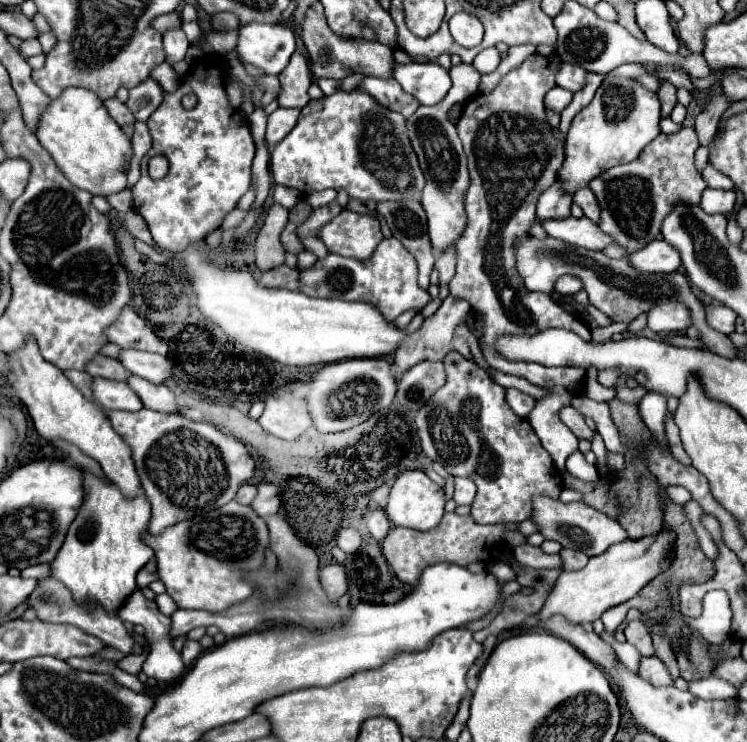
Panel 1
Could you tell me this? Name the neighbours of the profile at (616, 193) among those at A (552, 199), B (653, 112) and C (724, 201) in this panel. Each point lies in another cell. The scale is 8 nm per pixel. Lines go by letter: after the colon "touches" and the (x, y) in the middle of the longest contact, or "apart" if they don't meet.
A: apart
B: touches (624, 163)
C: touches (701, 194)

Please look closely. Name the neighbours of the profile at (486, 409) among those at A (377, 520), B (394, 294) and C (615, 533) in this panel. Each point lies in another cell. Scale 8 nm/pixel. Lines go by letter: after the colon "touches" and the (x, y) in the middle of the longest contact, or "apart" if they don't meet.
A: apart
B: apart
C: touches (539, 495)

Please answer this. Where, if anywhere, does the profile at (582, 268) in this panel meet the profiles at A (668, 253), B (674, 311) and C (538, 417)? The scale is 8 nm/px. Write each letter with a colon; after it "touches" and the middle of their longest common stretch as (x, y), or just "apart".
A: touches (649, 272)
B: touches (676, 303)
C: touches (521, 276)

